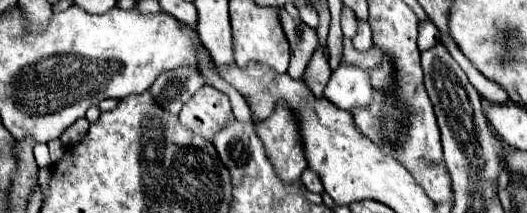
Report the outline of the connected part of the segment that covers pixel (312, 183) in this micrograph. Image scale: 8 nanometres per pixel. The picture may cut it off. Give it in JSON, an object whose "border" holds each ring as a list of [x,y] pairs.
{"border":[[[305,169],[305,171],[303,171],[301,183],[303,183],[309,191],[313,191],[313,193],[323,193],[321,179],[319,179],[319,175],[315,175],[315,171],[311,171],[311,169]]]}

